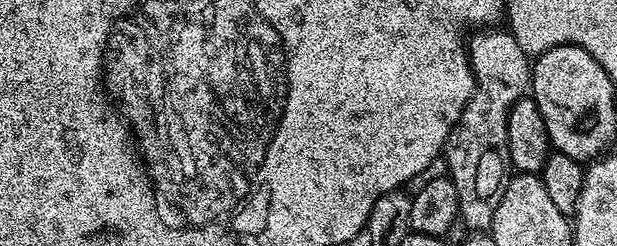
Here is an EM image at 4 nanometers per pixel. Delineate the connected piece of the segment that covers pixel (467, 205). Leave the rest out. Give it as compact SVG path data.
M479 30L470 37L467 56L471 59L475 89L461 118L456 122L455 129L449 134L445 149L447 171L451 181L457 186L459 215L462 223L467 223L471 230L490 229L493 214L497 214L497 205L501 203L501 194L505 194L505 186L512 178L513 169L507 145L509 110L521 97L528 95L531 86L532 61L527 52L521 50L521 46L517 46L517 38L513 38L511 31L495 31L499 30Z

